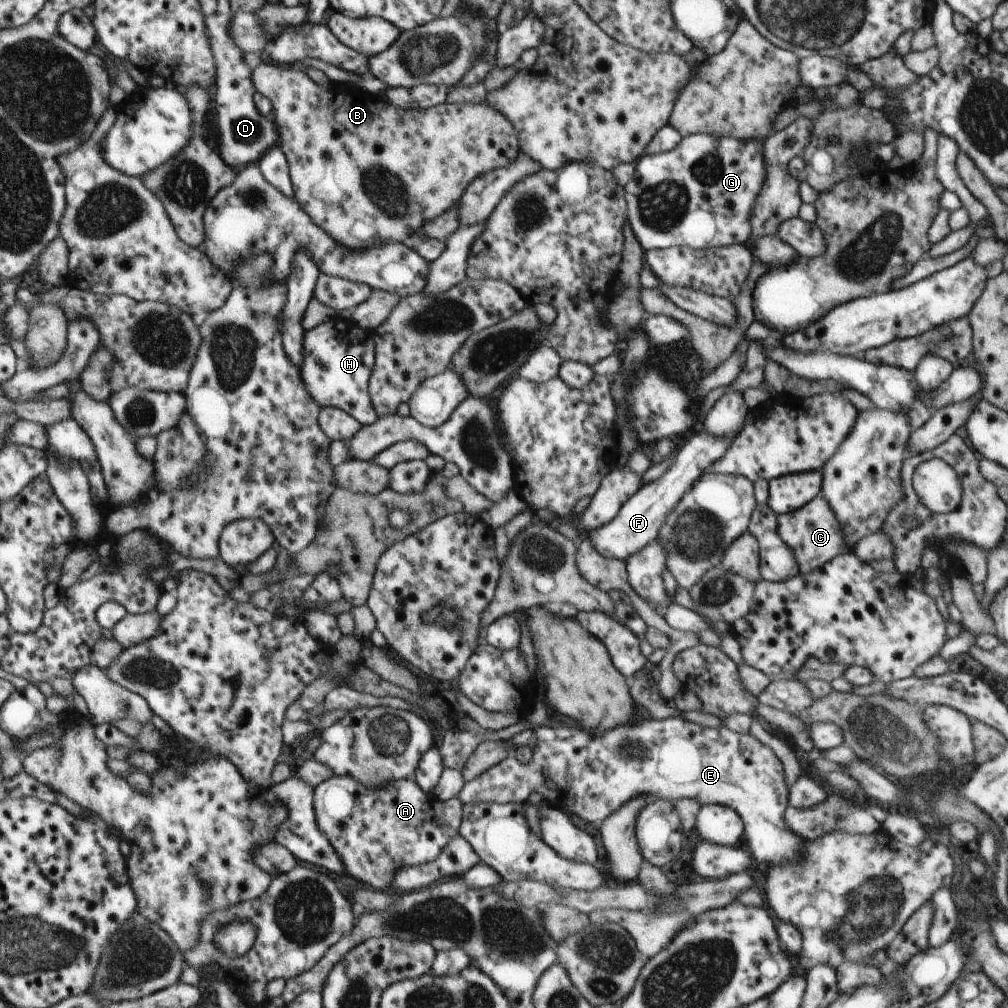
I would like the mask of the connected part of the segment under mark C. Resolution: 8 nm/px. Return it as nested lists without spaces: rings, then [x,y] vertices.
[[[822,494],[814,497],[806,506],[795,511],[777,516],[780,538],[795,552],[799,572],[809,574],[822,568],[823,564],[829,563],[835,556],[843,555],[853,550],[845,539],[841,522],[836,513],[829,505],[826,497]]]

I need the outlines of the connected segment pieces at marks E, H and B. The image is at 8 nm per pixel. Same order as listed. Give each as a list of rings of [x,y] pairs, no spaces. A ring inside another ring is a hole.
[[[682,715],[671,716],[663,719],[655,719],[651,717],[649,720],[642,720],[638,724],[620,725],[610,729],[608,731],[602,731],[601,733],[595,733],[594,731],[582,730],[578,726],[556,726],[556,728],[537,726],[534,730],[537,734],[537,743],[533,748],[533,757],[529,763],[520,763],[514,755],[505,758],[502,762],[490,767],[486,772],[483,772],[477,779],[470,782],[465,782],[462,790],[459,792],[458,798],[462,804],[470,803],[523,803],[527,801],[528,796],[532,792],[539,792],[542,794],[547,804],[558,807],[564,812],[569,814],[578,814],[580,818],[588,820],[588,822],[596,822],[600,824],[603,820],[606,820],[613,812],[616,812],[619,808],[622,808],[623,804],[629,802],[629,800],[637,799],[638,797],[647,797],[650,802],[657,800],[667,800],[670,802],[677,801],[678,799],[696,799],[701,805],[726,805],[733,808],[738,816],[743,820],[744,838],[746,840],[747,852],[751,855],[751,858],[757,862],[764,862],[767,866],[793,863],[801,859],[801,848],[806,842],[802,837],[795,835],[789,828],[786,828],[784,824],[784,813],[786,807],[789,805],[789,788],[786,784],[785,770],[782,761],[776,756],[776,753],[768,745],[762,745],[755,736],[748,733],[737,733],[730,730],[728,727],[722,728],[708,728],[702,727],[688,721]]]
[[[334,318],[305,331],[302,339],[301,379],[303,387],[321,408],[336,407],[350,413],[362,425],[371,425],[378,418],[369,395],[369,380],[374,365],[374,344],[369,330],[360,328],[353,320]]]
[[[260,63],[253,71],[253,80],[256,92],[267,96],[272,103],[271,117],[279,130],[279,146],[285,154],[289,164],[289,175],[294,187],[295,200],[301,209],[310,215],[314,224],[317,224],[326,234],[329,234],[340,246],[350,251],[369,249],[373,245],[383,243],[402,243],[423,227],[426,221],[434,220],[450,209],[454,209],[469,184],[487,172],[501,169],[512,164],[519,155],[518,136],[512,123],[501,112],[494,110],[488,103],[442,103],[426,110],[401,109],[384,102],[379,94],[372,94],[348,86],[343,82],[333,83],[329,89],[316,84],[305,72],[296,69],[281,69],[276,65]]]

